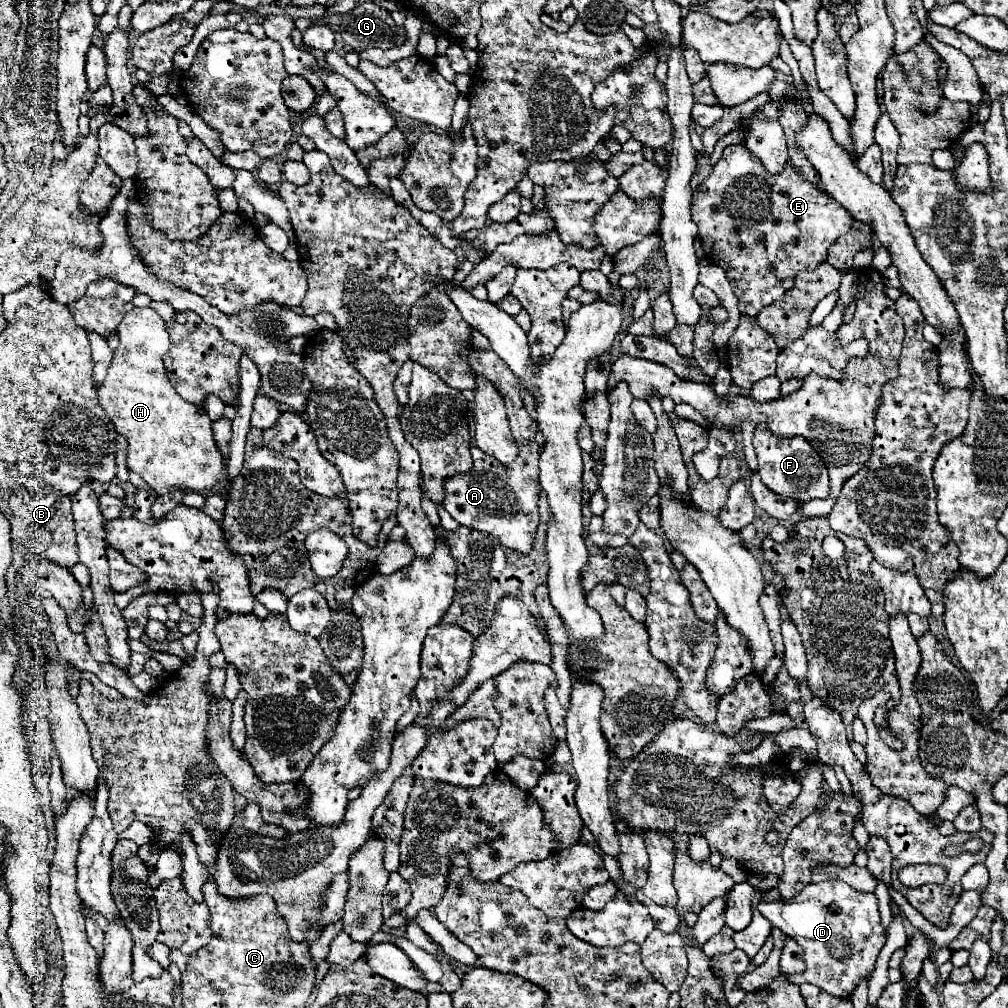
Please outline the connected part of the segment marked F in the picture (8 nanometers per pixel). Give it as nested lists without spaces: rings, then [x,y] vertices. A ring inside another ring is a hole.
[[[756,425],[754,447],[758,455],[758,473],[768,489],[782,497],[794,497],[798,501],[828,497],[828,469],[804,437],[778,437],[770,429],[762,429],[762,425]]]

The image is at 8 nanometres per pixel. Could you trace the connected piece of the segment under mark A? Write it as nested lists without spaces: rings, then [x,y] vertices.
[[[472,329],[472,345],[468,353],[468,363],[476,373],[486,375],[486,379],[494,385],[494,389],[502,395],[506,413],[510,419],[512,437],[520,449],[516,461],[512,465],[500,465],[494,457],[482,453],[476,445],[472,445],[472,471],[458,473],[458,477],[448,477],[444,481],[444,509],[460,523],[470,529],[478,529],[494,535],[504,547],[528,553],[534,543],[534,533],[538,527],[538,499],[540,499],[540,481],[538,481],[538,443],[534,439],[538,425],[530,419],[524,403],[520,399],[518,377],[508,369],[508,365],[492,353],[486,337]]]

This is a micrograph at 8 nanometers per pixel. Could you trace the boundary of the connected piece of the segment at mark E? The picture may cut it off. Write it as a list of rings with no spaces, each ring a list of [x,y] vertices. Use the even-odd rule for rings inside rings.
[[[730,145],[724,149],[716,169],[712,169],[712,173],[698,185],[692,201],[692,221],[698,225],[698,237],[704,245],[706,257],[726,271],[726,277],[738,297],[740,313],[756,317],[762,307],[772,305],[788,289],[792,289],[800,271],[812,271],[824,263],[830,245],[848,233],[854,219],[838,201],[828,197],[828,193],[818,191],[796,169],[792,169],[792,165],[786,163],[782,173],[772,175],[744,145]],[[754,207],[762,207],[760,215],[764,215],[766,207],[766,221],[756,221],[758,215],[754,213]]]

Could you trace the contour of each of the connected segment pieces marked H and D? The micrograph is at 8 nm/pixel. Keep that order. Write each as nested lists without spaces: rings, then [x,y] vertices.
[[[132,309],[124,315],[118,325],[120,345],[116,347],[112,365],[108,369],[108,377],[98,389],[100,407],[108,413],[108,419],[114,423],[116,433],[124,435],[128,441],[128,469],[138,473],[154,491],[156,495],[166,495],[170,491],[208,491],[216,483],[224,479],[224,457],[220,455],[214,439],[212,439],[212,421],[206,411],[198,405],[188,405],[170,385],[164,373],[164,353],[170,349],[170,337],[162,317],[150,309]]]
[[[822,881],[806,885],[800,895],[782,903],[764,903],[758,905],[760,913],[788,933],[804,949],[806,971],[794,975],[796,985],[814,983],[834,997],[850,997],[858,981],[874,971],[876,957],[886,943],[886,930],[878,913],[878,899],[872,893],[856,891],[844,881]]]

